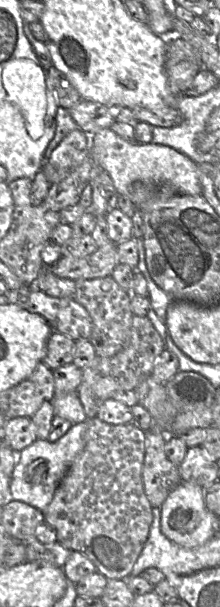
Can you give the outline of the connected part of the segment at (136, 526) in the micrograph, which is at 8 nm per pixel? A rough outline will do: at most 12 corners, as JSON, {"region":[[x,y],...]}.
{"region":[[87,419],[44,512],[56,542],[125,579],[148,539],[146,431]]}

